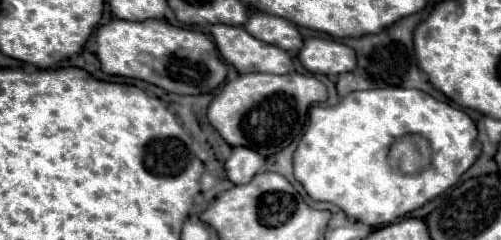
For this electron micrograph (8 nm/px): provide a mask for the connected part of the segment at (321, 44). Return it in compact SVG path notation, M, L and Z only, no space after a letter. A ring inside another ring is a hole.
M309 38L299 52L301 64L313 74L343 74L357 66L355 50L331 38Z

